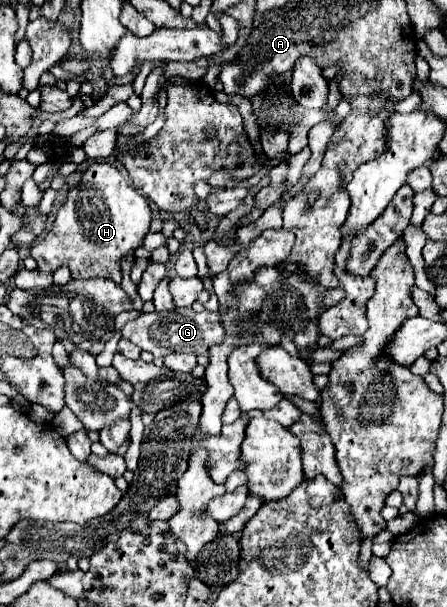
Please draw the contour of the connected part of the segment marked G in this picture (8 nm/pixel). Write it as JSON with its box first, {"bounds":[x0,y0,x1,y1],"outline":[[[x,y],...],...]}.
{"bounds":[122,307,224,357],"outline":[[[192,307],[172,309],[170,313],[142,313],[138,319],[128,321],[122,327],[122,337],[136,343],[144,351],[152,353],[154,357],[164,357],[170,353],[200,353],[208,355],[208,347],[212,343],[222,343],[224,327],[218,323],[218,313],[212,311],[194,311]]]}

